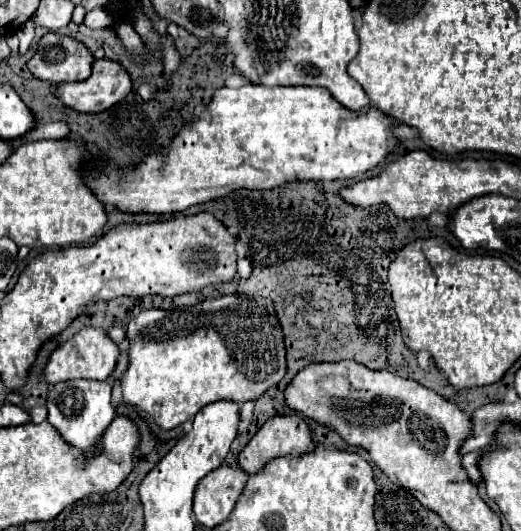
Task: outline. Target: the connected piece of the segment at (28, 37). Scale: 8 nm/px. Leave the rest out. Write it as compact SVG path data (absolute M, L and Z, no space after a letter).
M28 19L16 33L19 43L19 54L27 53L30 44L35 36L35 23L32 19Z

